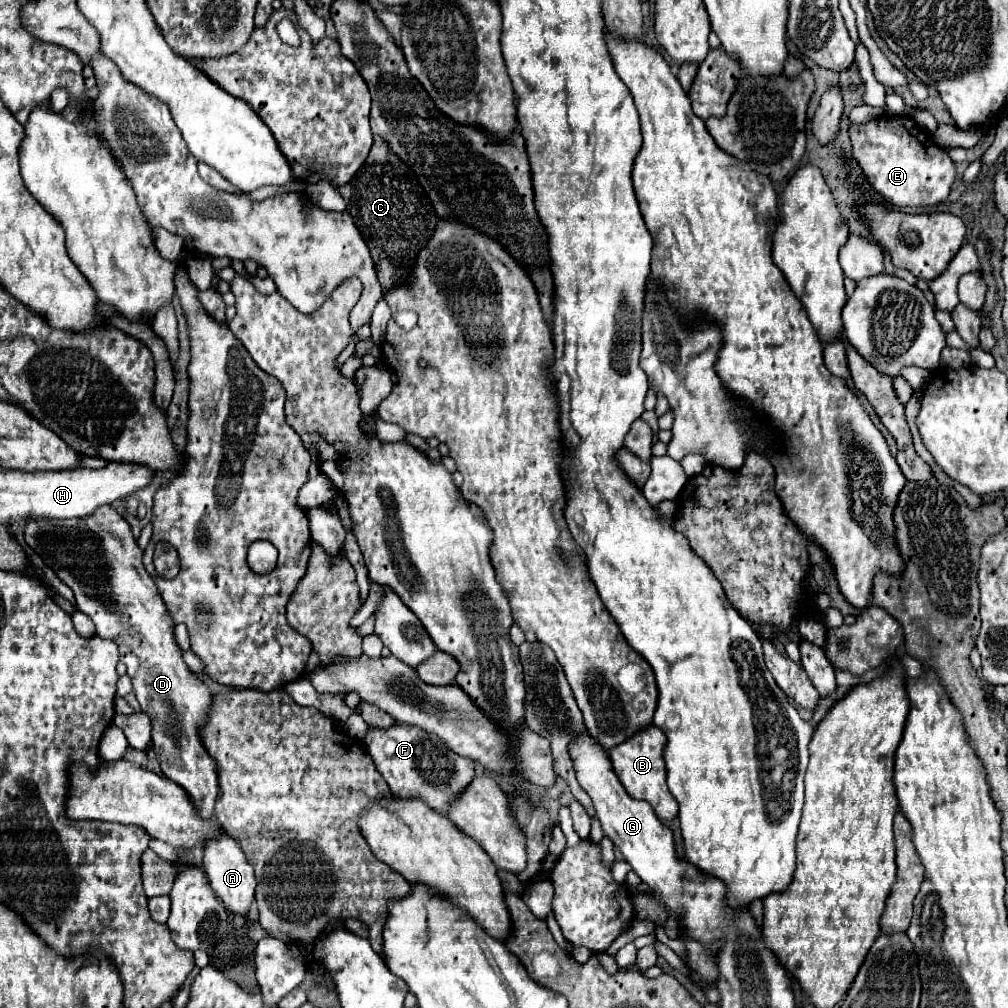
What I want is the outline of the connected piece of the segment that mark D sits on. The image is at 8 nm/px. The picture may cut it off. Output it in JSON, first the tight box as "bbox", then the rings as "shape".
{"bbox":[25,505,219,819],"shape":[[[103,505],[95,509],[93,515],[83,519],[31,519],[25,525],[25,541],[43,557],[43,561],[57,573],[57,577],[73,589],[77,609],[93,619],[97,635],[119,645],[119,659],[127,667],[127,675],[131,677],[141,711],[151,719],[153,751],[159,759],[163,775],[185,789],[201,819],[211,819],[219,791],[217,771],[213,759],[207,755],[207,751],[203,751],[199,739],[199,725],[207,721],[211,707],[211,691],[189,671],[181,657],[181,649],[173,641],[175,625],[163,607],[163,599],[155,587],[155,581],[143,567],[143,551],[137,547],[129,523],[111,505]]]}

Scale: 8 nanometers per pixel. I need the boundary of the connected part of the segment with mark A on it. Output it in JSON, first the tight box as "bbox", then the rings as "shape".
{"bbox":[203,833,255,913],"shape":[[[221,833],[215,841],[205,843],[205,851],[203,851],[203,871],[209,879],[211,889],[215,891],[217,897],[221,897],[221,901],[225,903],[227,909],[235,911],[235,913],[247,913],[249,905],[253,901],[253,893],[255,893],[255,873],[253,867],[249,865],[241,845],[237,843],[237,839],[233,839],[229,833]]]}

